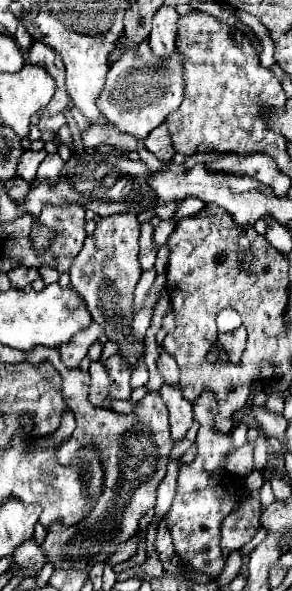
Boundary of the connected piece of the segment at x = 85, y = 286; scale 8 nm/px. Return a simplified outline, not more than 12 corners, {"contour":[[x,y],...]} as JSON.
{"contour":[[101,217],[71,287],[133,363],[139,221]]}

